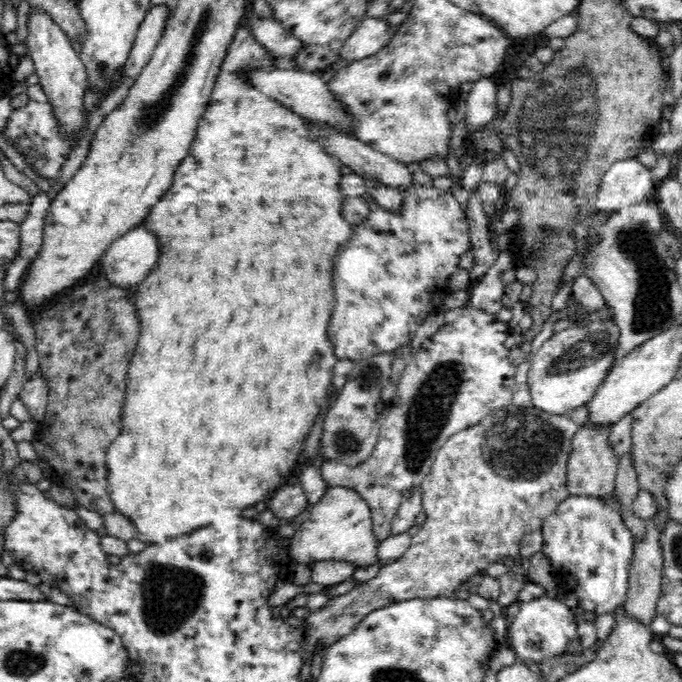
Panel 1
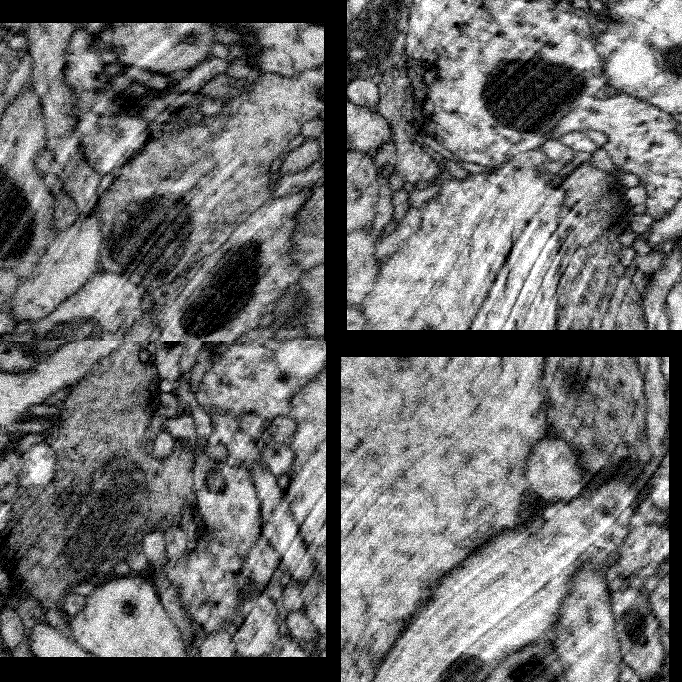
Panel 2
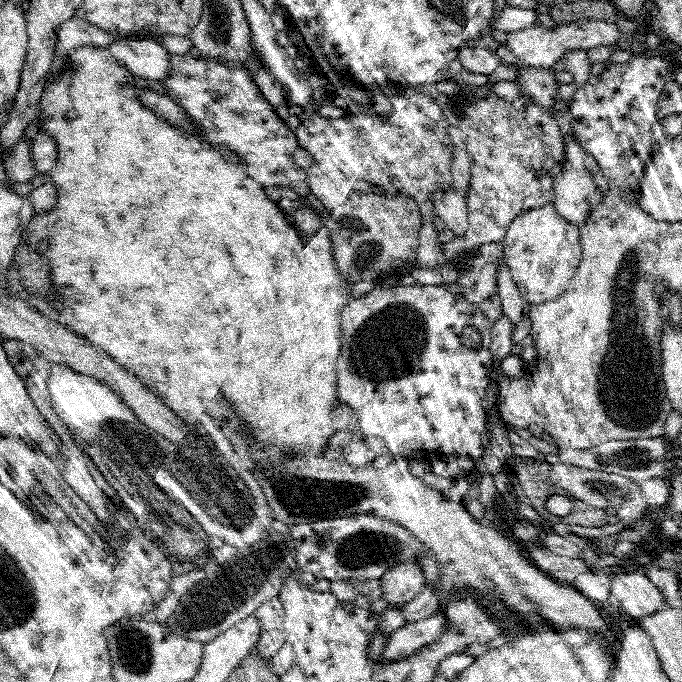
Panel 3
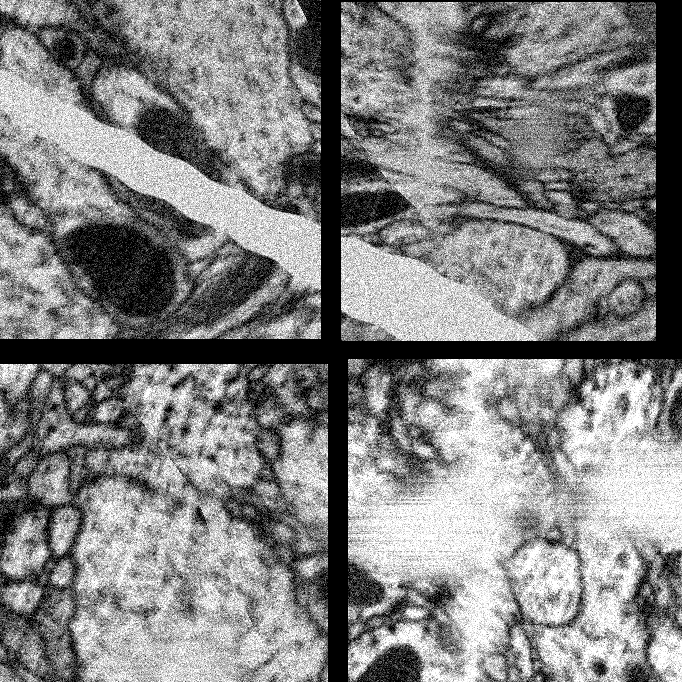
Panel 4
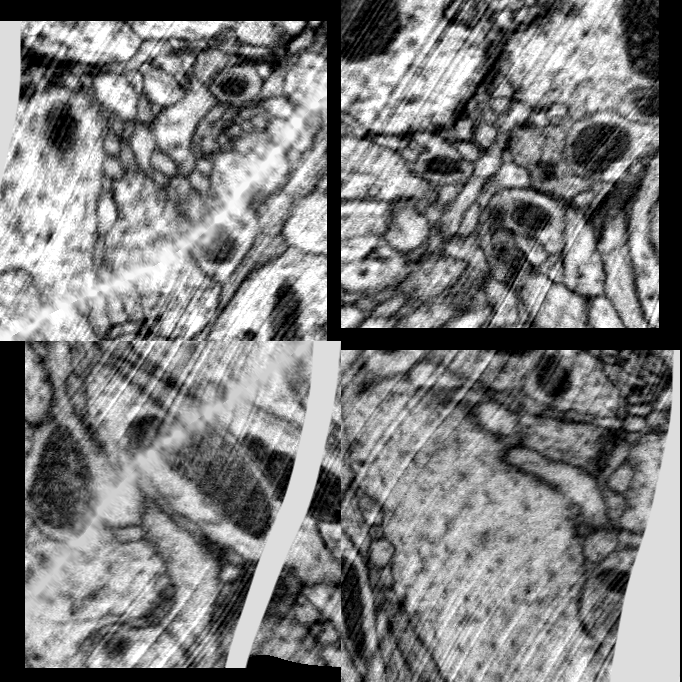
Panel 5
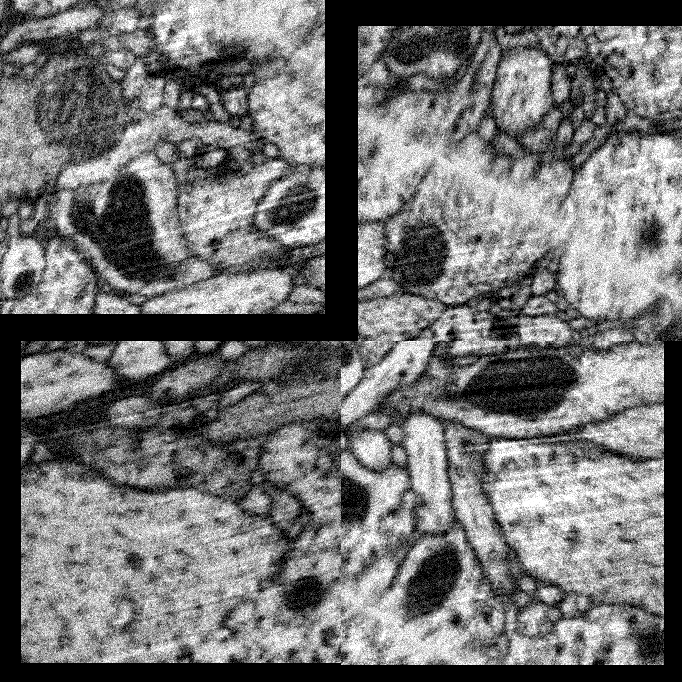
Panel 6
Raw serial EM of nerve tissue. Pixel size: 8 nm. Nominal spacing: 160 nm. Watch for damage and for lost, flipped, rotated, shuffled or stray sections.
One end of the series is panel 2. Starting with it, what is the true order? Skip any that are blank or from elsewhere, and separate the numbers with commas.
2, 1, 6, 4, 3, 5

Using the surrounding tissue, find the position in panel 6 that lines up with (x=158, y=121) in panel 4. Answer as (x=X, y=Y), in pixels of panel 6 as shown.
(x=618, y=445)

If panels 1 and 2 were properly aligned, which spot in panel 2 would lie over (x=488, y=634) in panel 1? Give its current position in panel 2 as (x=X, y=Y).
(x=231, y=40)

